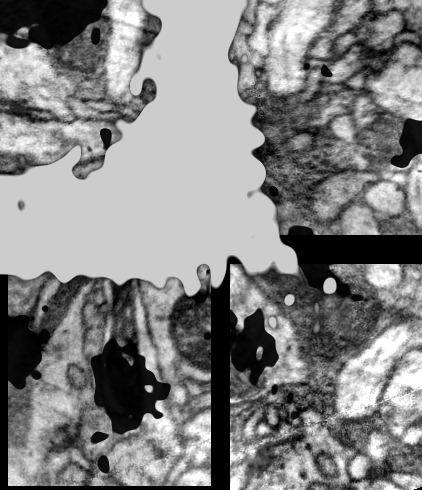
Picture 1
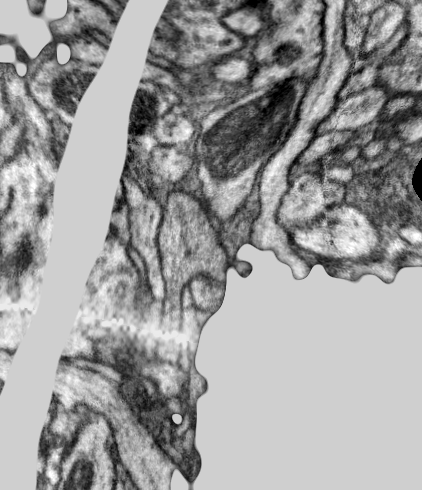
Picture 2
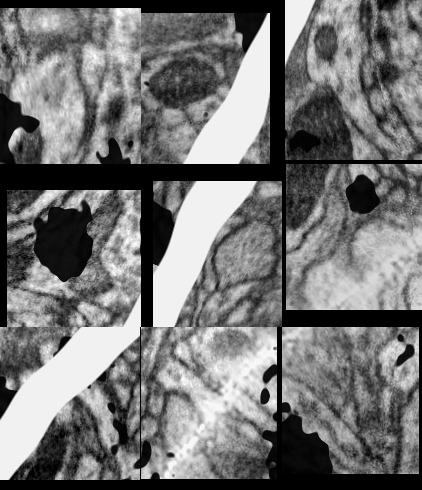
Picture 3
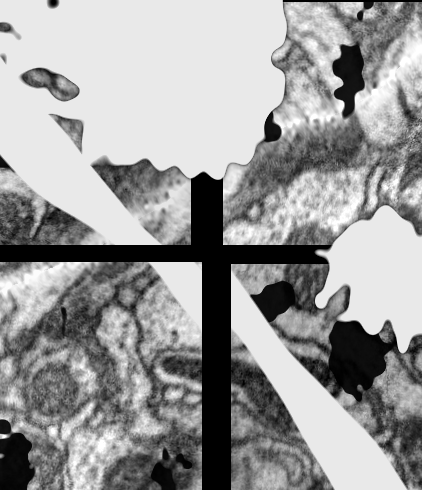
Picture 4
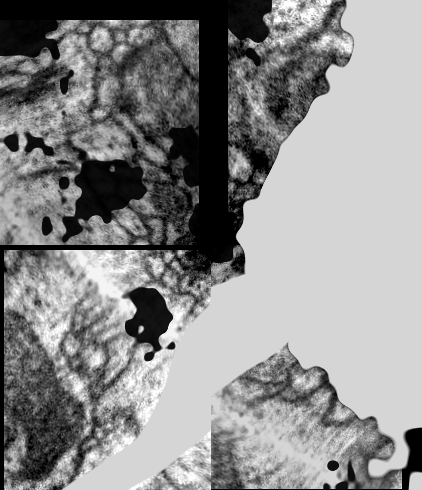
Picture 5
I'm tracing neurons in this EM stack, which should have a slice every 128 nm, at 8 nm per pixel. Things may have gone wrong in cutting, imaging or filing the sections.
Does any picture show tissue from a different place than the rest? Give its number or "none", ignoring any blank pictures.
5

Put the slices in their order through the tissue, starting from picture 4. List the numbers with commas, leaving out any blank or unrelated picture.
4, 1, 2, 3

